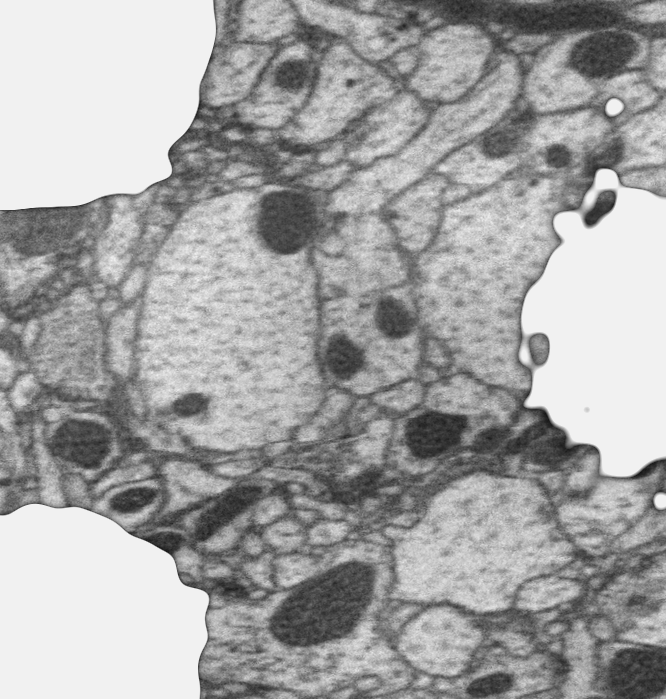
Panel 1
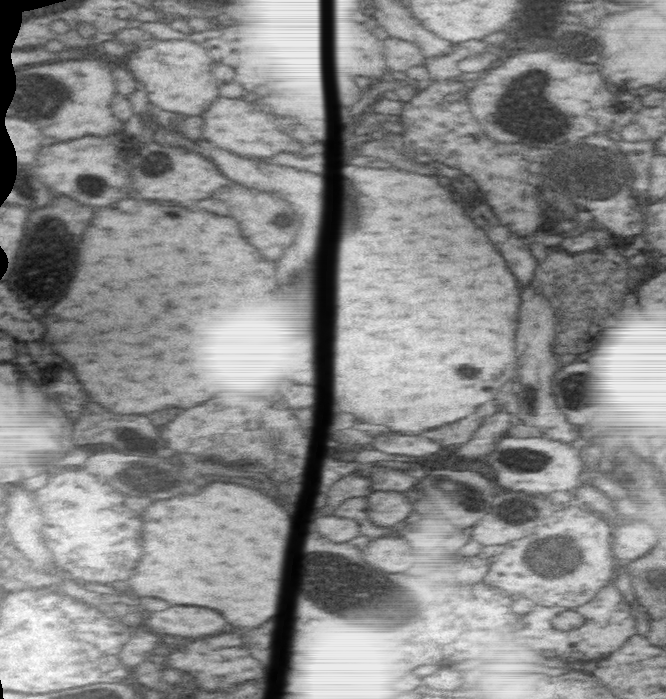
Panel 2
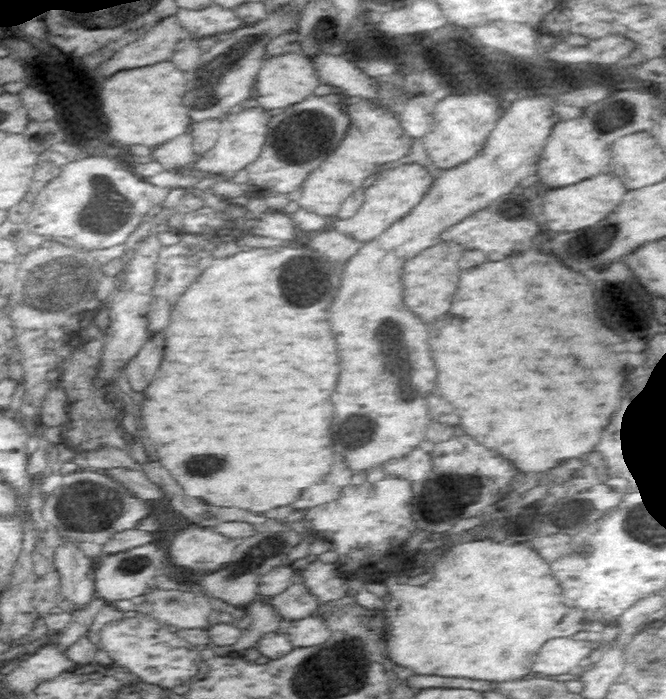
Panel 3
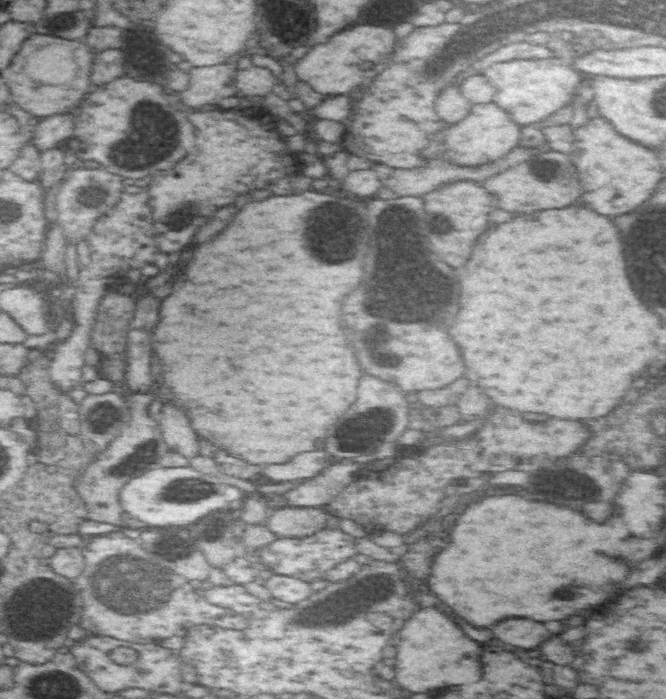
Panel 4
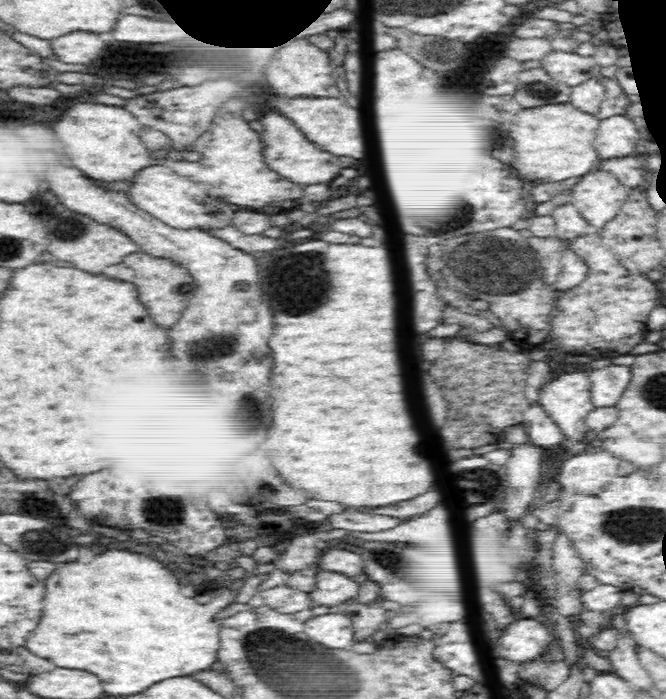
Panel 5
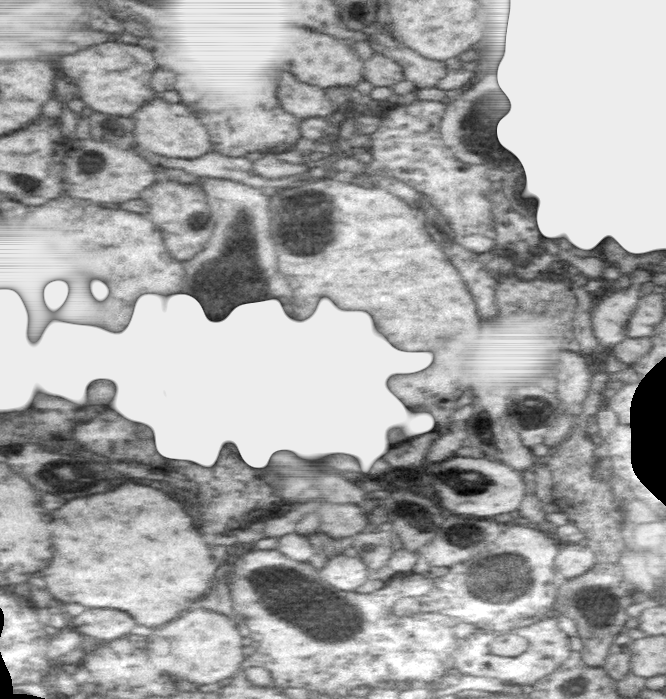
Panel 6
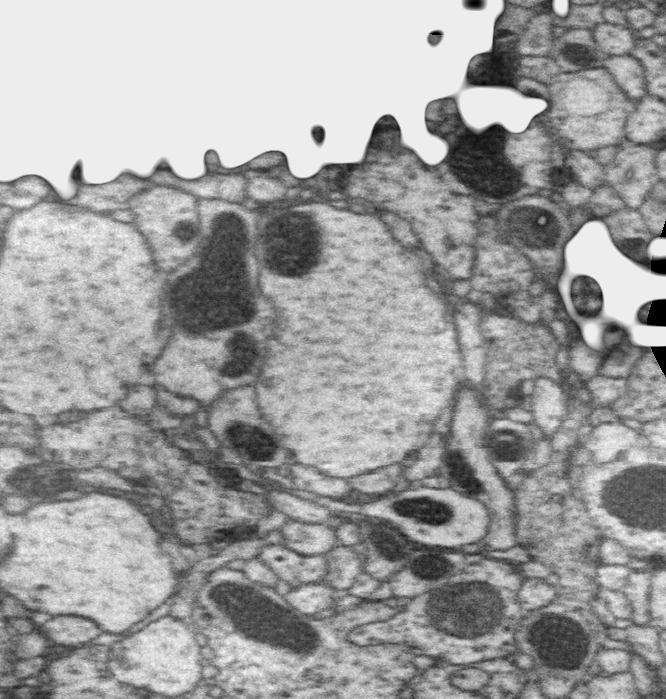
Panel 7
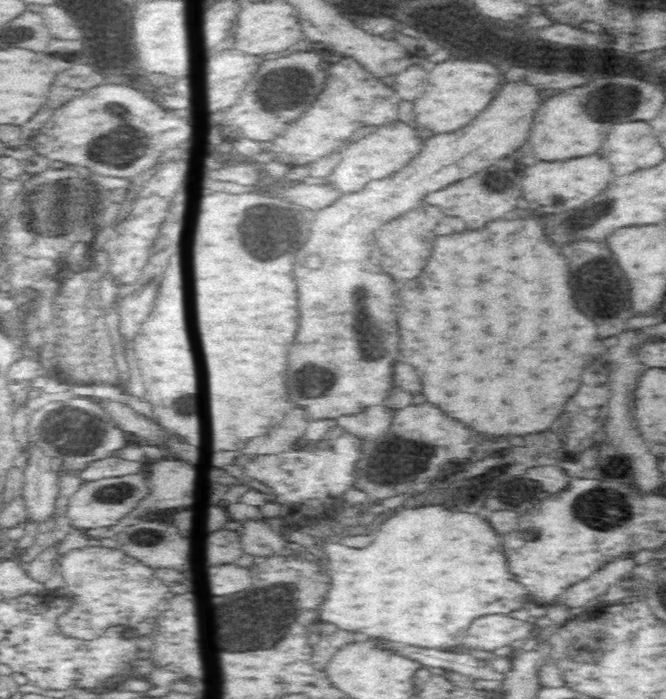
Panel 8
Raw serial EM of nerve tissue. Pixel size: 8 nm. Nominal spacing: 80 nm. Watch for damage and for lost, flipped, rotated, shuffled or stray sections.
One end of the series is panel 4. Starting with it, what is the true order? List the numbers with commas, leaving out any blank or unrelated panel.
4, 7, 6, 2, 5, 1, 8, 3

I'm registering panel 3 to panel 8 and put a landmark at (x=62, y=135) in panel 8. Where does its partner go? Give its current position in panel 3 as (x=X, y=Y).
(x=52, y=210)

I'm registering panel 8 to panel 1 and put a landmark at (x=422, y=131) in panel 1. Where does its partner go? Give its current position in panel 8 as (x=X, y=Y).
(x=422, y=156)

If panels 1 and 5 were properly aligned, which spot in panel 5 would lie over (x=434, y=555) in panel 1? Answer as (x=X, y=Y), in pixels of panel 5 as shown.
(x=180, y=634)

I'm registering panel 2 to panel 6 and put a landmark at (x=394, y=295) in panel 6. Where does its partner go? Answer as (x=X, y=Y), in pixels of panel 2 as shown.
(x=435, y=276)

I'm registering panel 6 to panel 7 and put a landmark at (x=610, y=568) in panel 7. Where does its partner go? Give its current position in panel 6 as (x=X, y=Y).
(x=642, y=527)

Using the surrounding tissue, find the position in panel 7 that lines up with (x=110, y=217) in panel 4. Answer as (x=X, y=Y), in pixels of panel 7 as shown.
(x=514, y=243)

